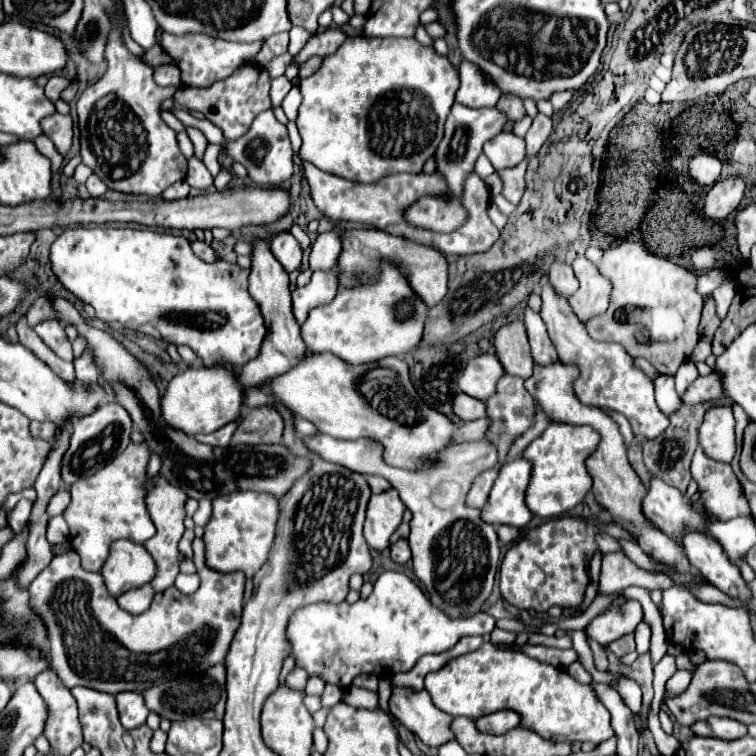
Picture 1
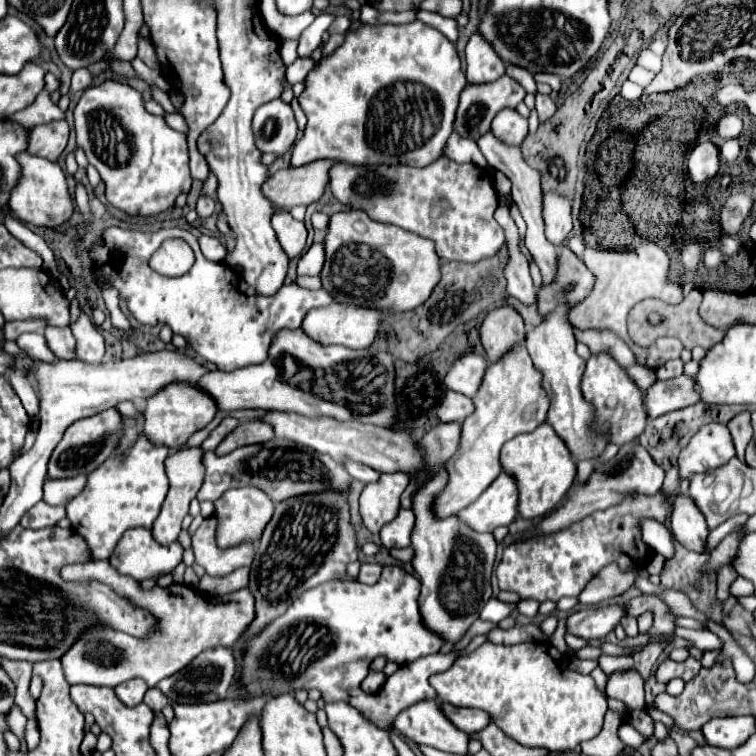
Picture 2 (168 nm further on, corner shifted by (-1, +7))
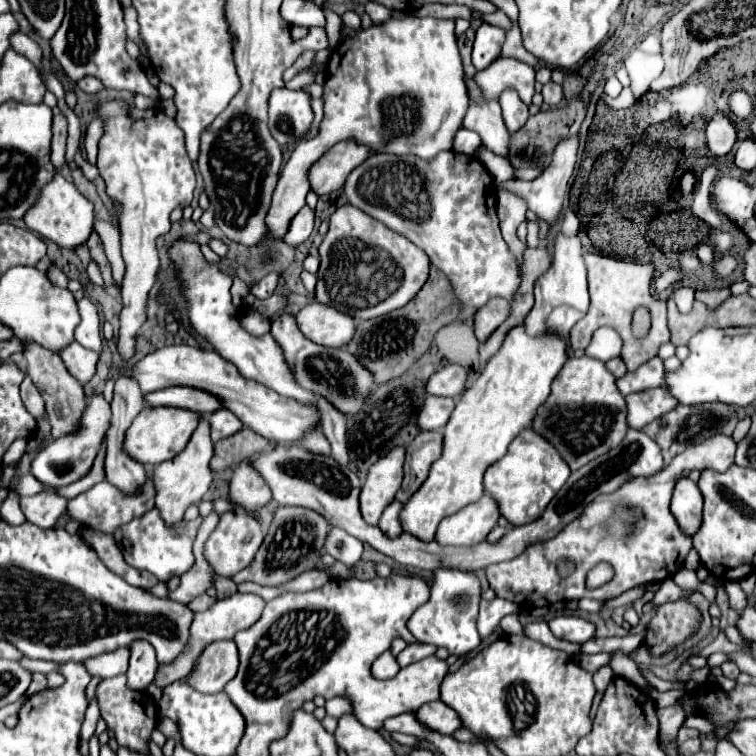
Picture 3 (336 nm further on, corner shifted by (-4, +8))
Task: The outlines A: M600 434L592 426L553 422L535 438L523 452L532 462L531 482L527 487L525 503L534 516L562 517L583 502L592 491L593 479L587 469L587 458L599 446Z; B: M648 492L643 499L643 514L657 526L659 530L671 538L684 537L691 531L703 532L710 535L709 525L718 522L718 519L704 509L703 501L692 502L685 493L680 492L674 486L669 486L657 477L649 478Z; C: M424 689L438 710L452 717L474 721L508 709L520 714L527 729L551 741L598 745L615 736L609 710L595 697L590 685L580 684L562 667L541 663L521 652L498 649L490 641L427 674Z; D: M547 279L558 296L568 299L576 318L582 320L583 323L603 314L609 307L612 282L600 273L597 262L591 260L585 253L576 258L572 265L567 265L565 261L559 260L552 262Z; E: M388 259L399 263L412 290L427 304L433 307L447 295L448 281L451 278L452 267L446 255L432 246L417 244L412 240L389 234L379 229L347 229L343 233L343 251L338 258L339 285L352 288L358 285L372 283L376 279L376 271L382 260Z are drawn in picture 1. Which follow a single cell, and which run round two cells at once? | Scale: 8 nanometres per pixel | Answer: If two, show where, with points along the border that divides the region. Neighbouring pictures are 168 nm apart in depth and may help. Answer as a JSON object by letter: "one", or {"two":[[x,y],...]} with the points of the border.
{"A":"one","B":"one","C":"one","D":{"two":[[572,265],[571,269],[577,281],[577,288],[568,299]]},"E":"one"}

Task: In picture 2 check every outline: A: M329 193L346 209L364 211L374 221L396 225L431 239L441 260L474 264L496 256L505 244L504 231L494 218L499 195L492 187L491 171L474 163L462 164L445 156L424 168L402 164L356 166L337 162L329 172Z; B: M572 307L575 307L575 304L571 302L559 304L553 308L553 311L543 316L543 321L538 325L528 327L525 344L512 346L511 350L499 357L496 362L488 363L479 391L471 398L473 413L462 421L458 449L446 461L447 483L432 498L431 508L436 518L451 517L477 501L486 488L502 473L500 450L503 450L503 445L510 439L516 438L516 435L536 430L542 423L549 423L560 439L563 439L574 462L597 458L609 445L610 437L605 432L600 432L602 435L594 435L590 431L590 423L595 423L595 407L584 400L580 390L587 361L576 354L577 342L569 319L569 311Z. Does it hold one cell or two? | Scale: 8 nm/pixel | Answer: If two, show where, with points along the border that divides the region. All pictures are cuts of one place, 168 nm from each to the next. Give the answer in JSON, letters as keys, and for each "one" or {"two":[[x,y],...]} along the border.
{"A":"one","B":{"two":[[525,344],[526,352],[532,364],[540,372],[540,385],[548,397],[547,421]]}}

